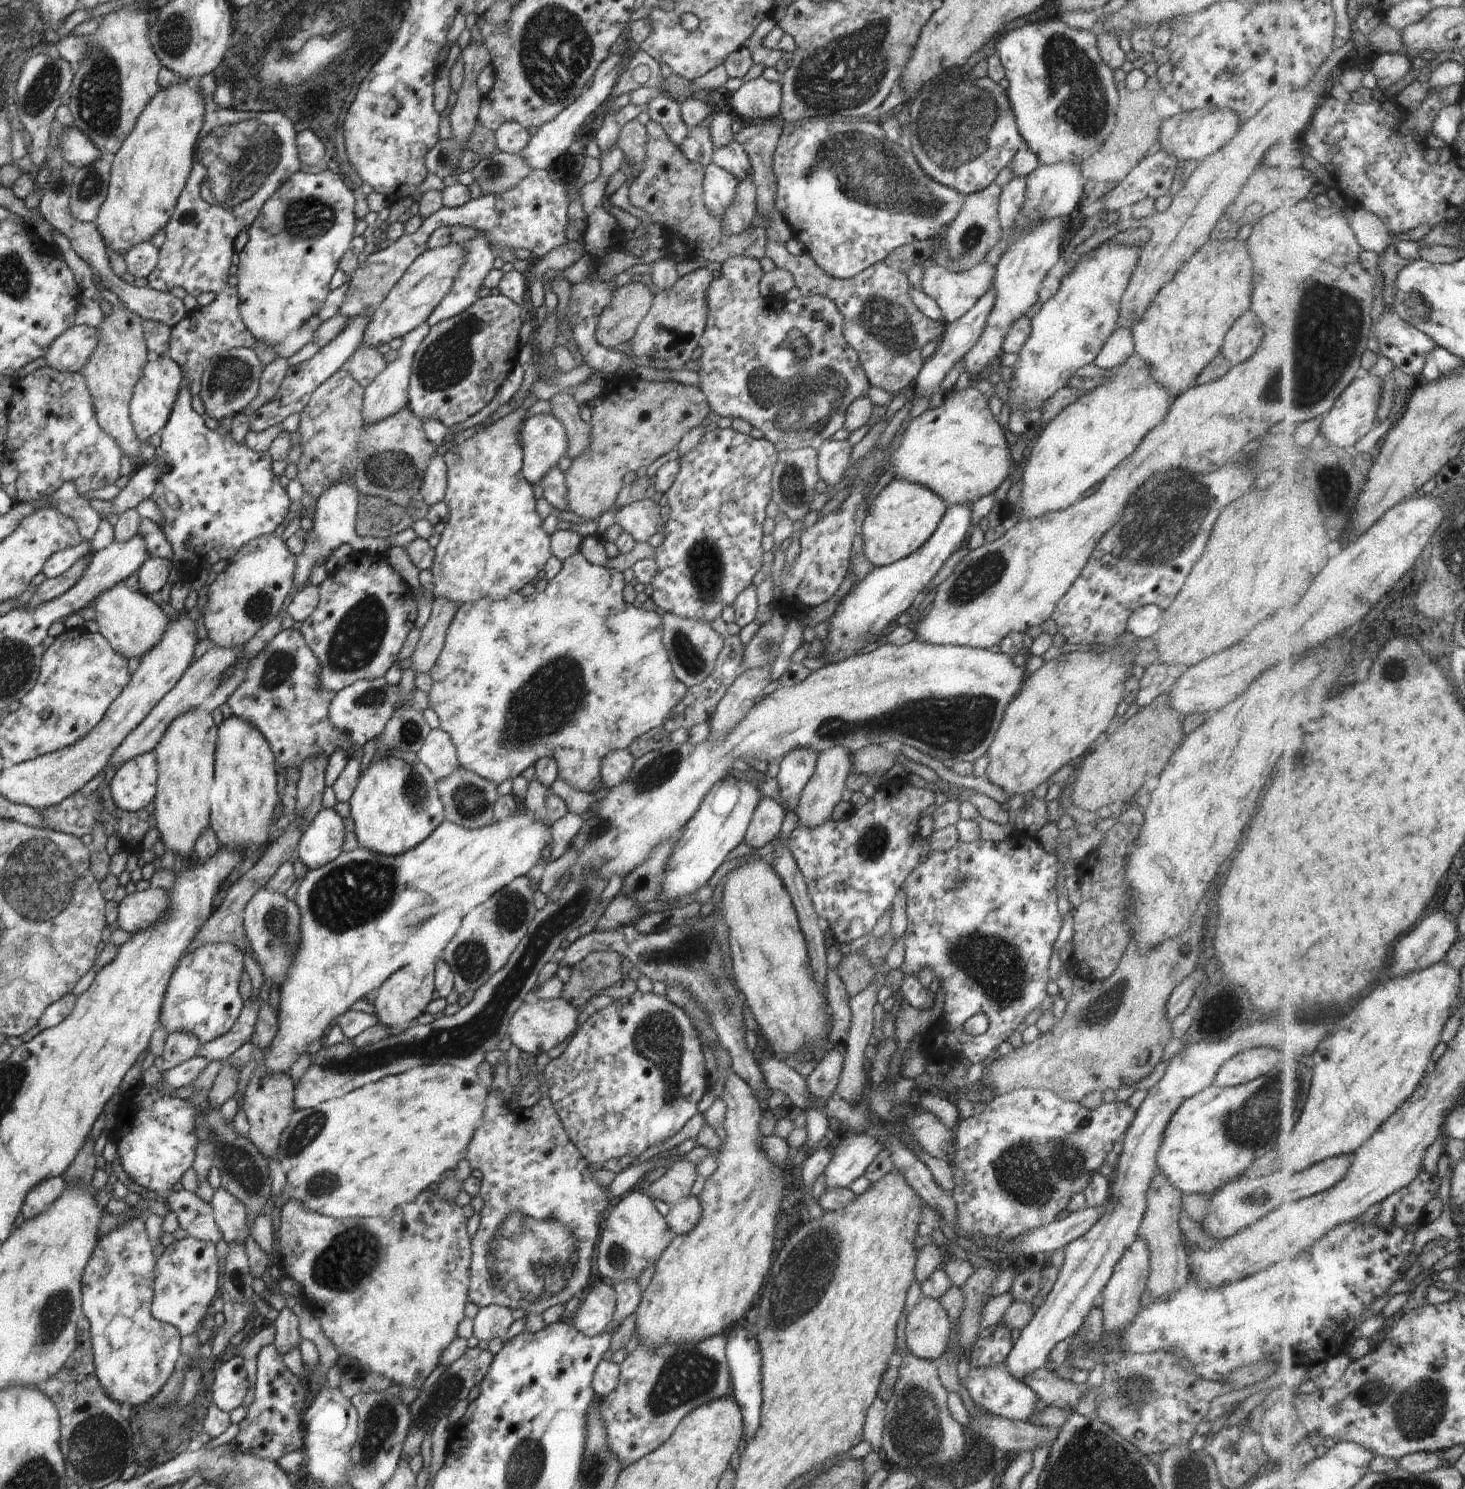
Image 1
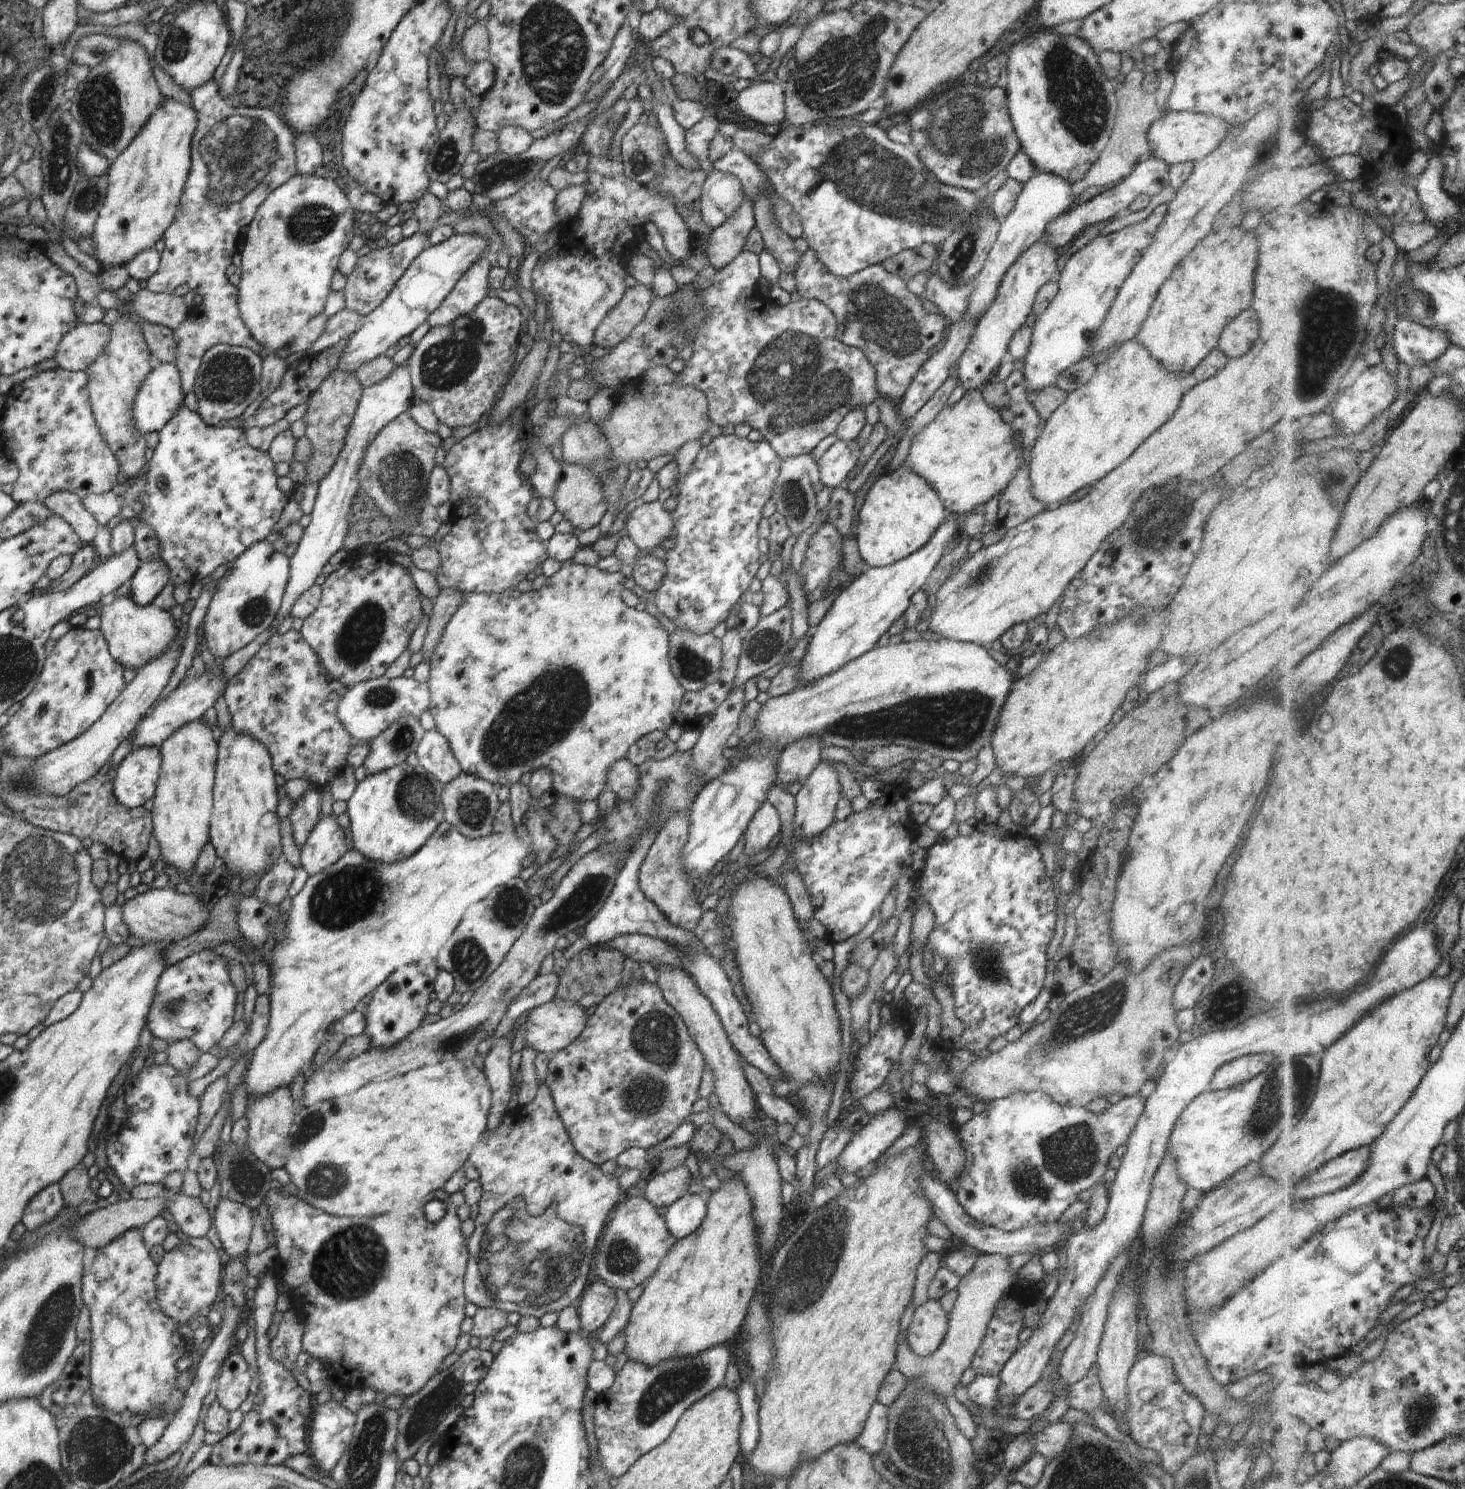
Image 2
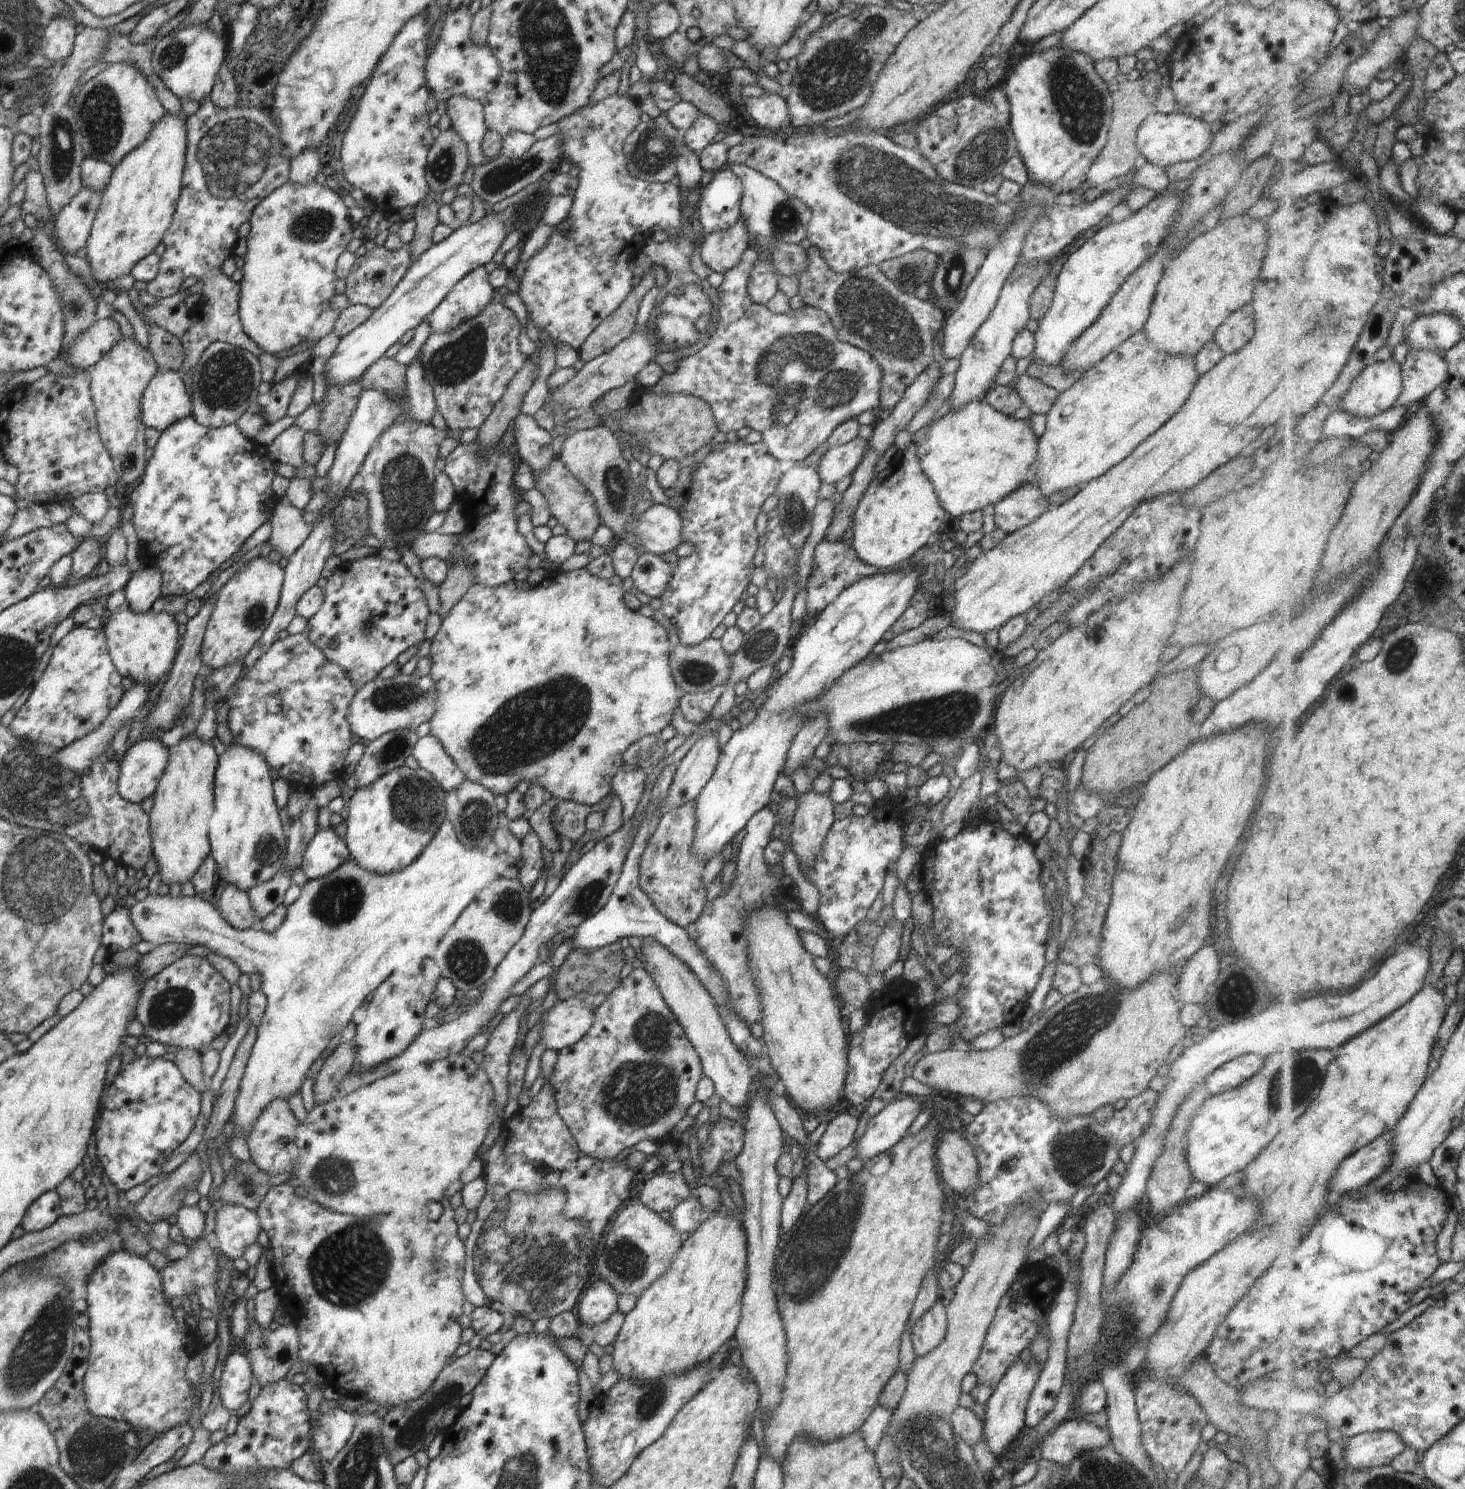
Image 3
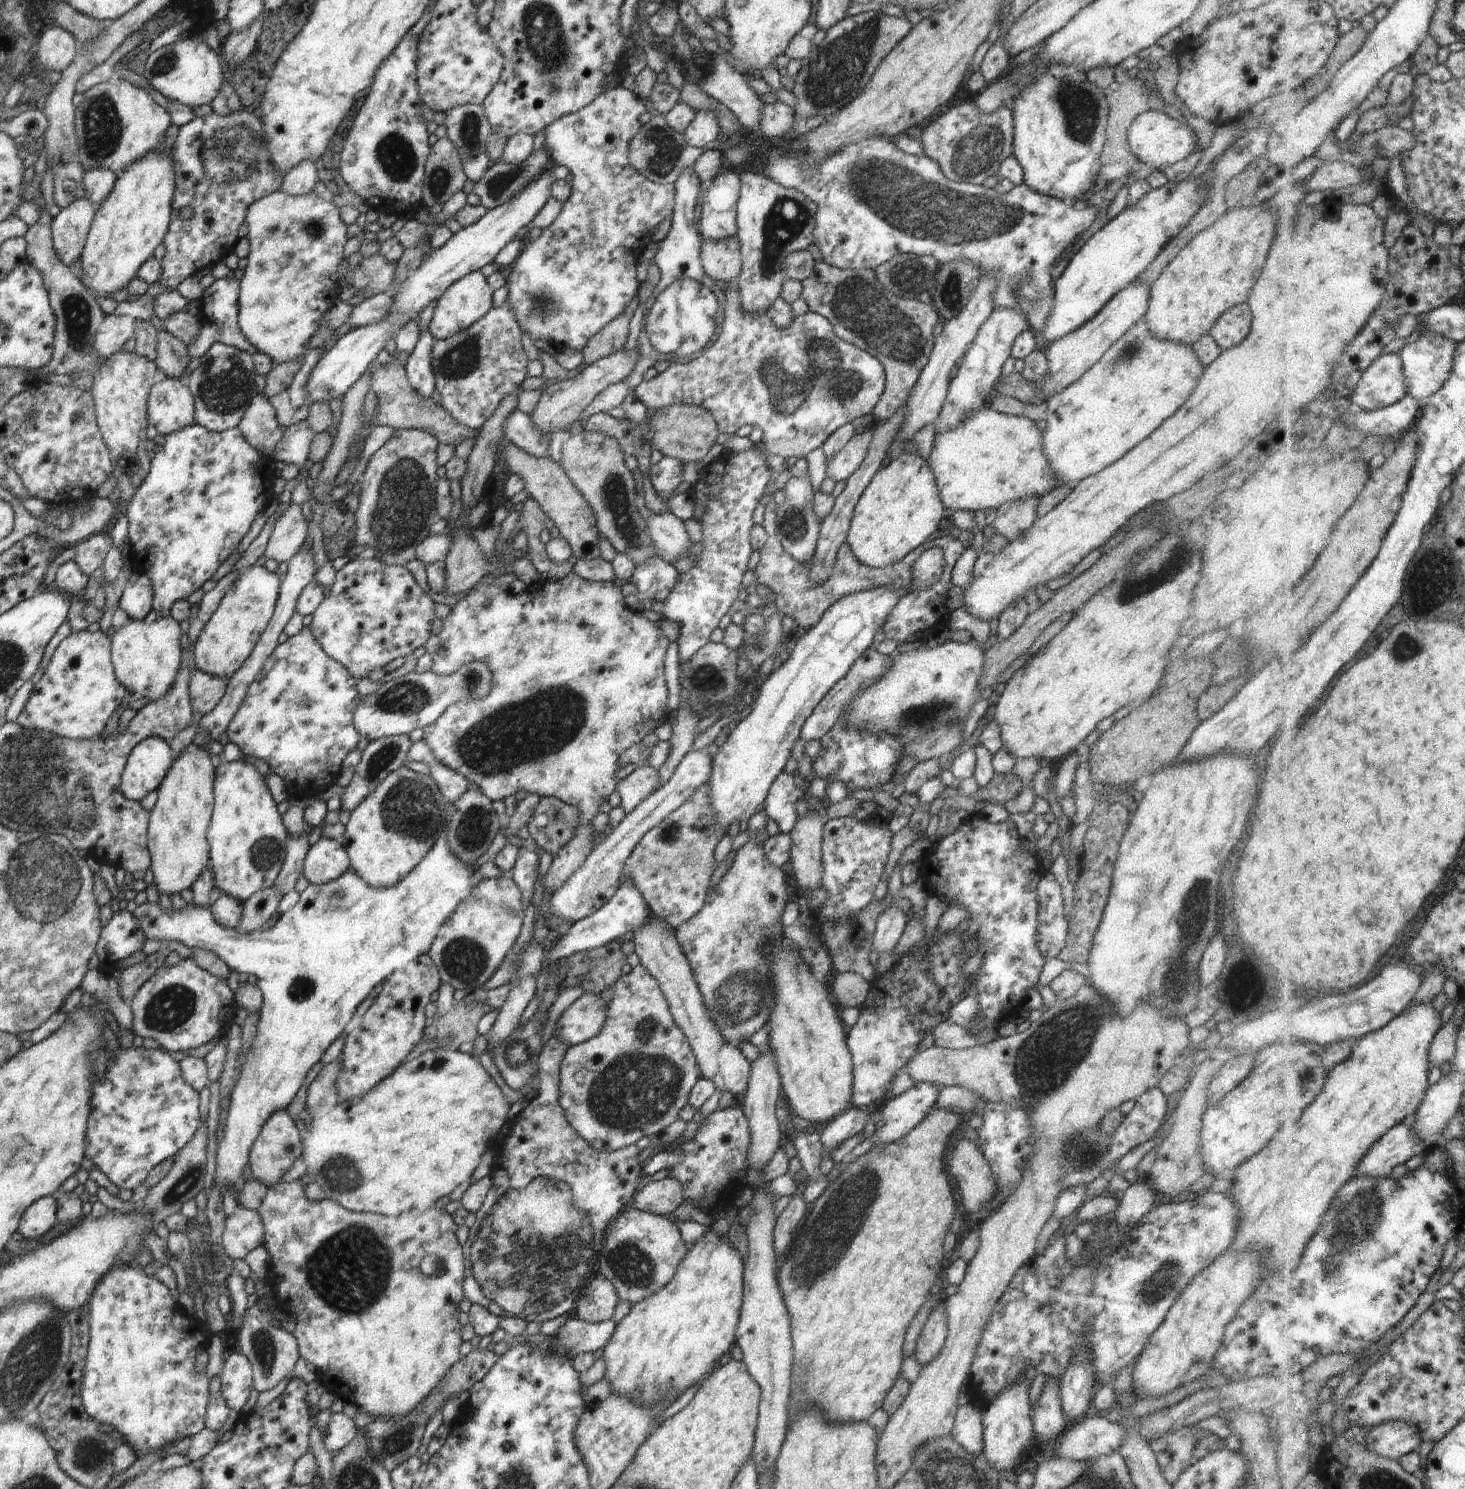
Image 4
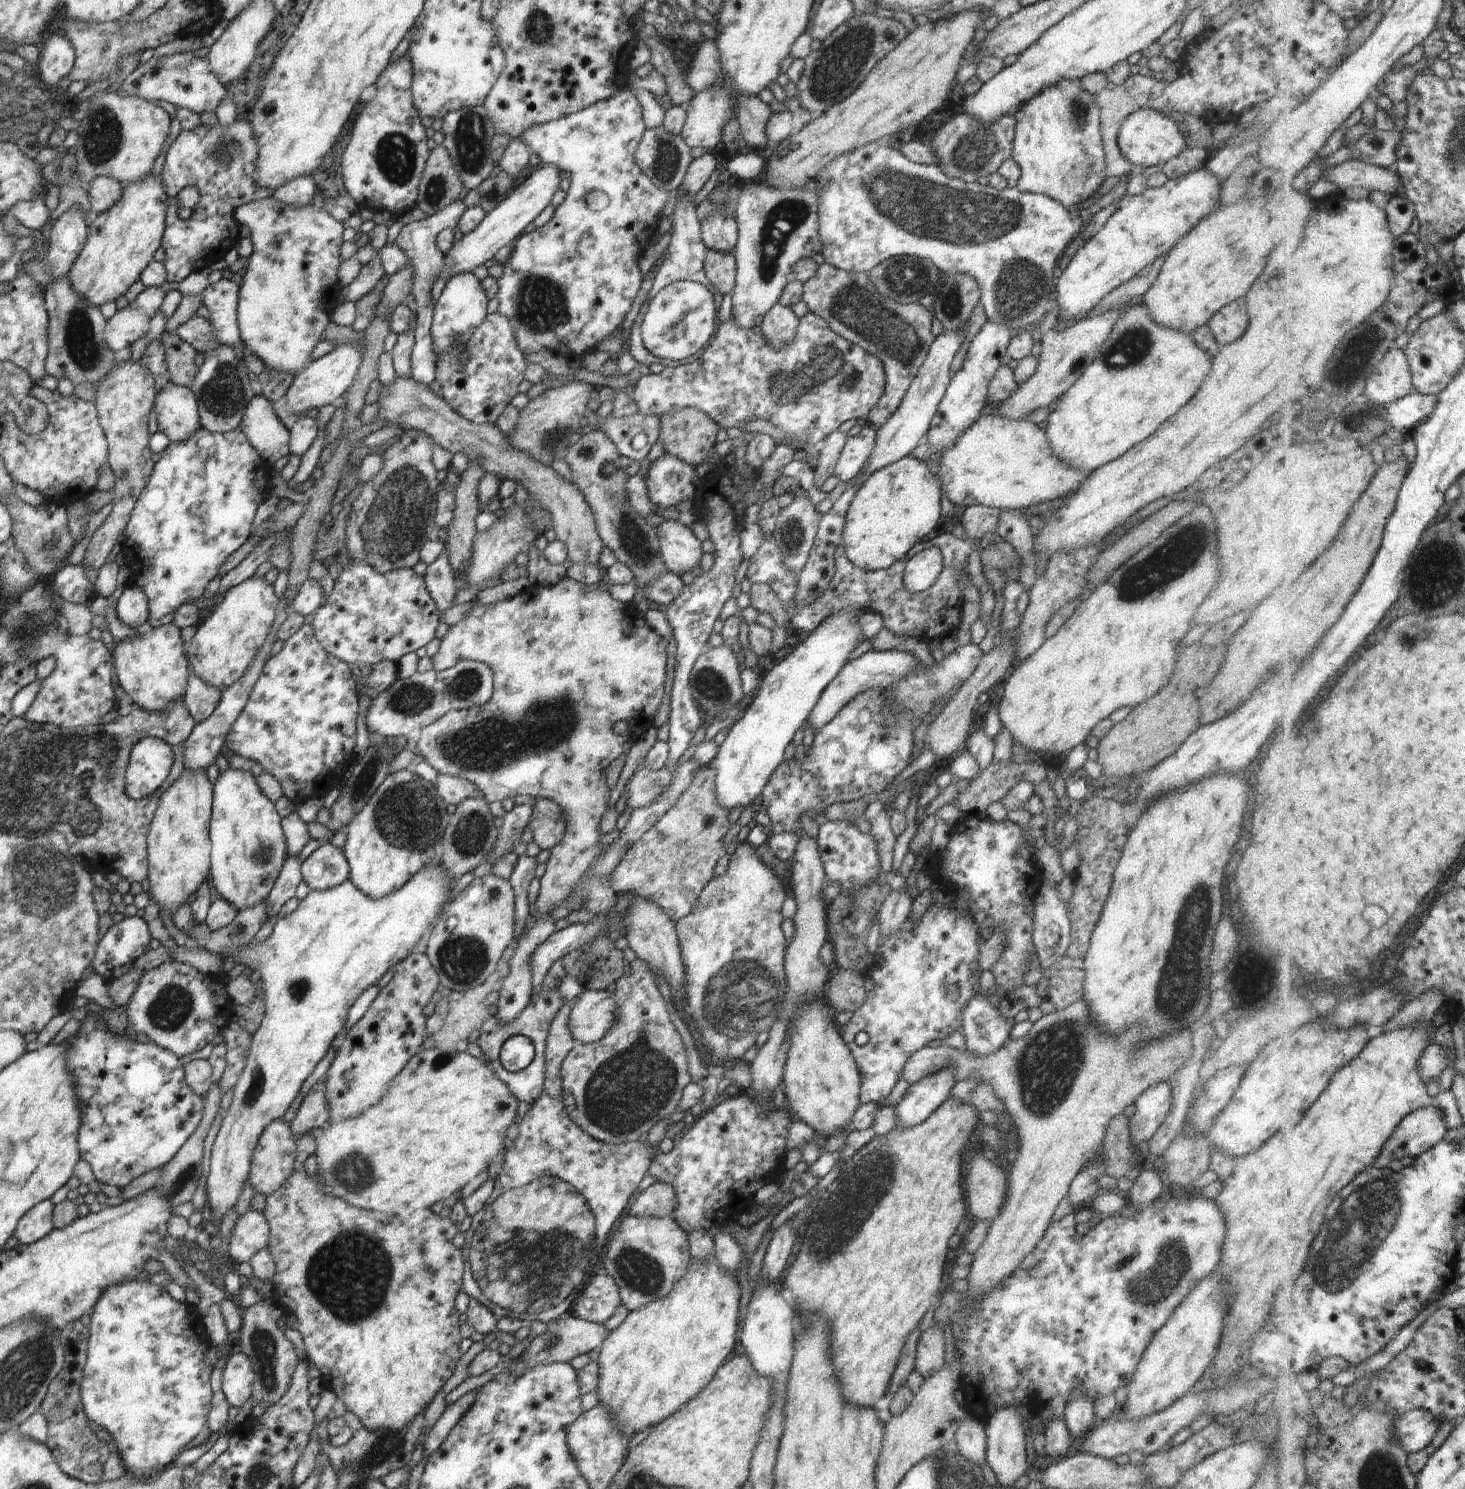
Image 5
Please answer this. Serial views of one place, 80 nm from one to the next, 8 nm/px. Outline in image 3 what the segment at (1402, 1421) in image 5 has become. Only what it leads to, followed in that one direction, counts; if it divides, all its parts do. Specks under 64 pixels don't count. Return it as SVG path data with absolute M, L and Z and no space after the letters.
M1396 1431L1362 1433L1343 1445L1345 1464L1359 1469L1392 1465L1409 1447Z

